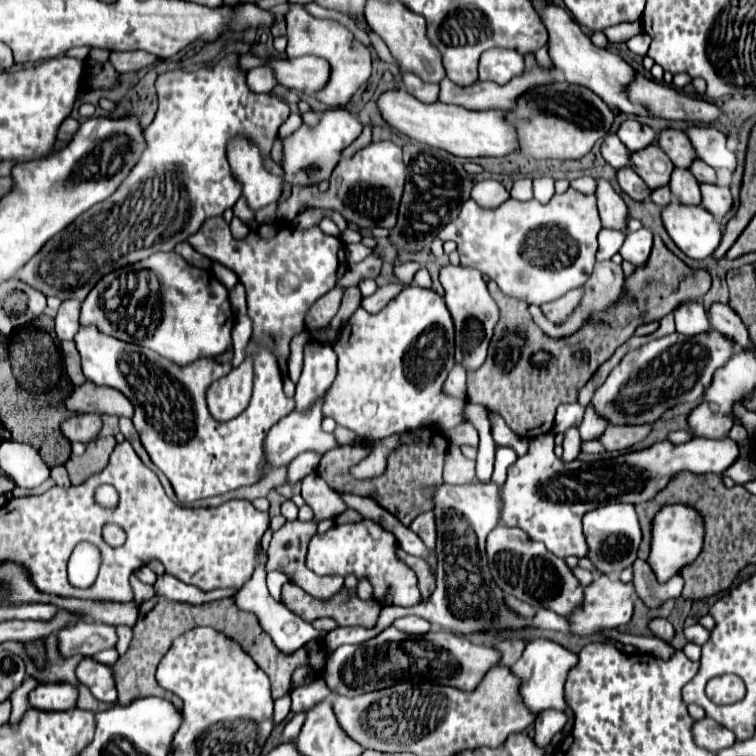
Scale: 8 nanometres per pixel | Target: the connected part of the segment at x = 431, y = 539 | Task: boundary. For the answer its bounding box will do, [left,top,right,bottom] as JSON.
[410,511,436,549]

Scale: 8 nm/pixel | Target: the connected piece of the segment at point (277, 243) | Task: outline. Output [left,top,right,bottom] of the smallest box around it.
[188,217,344,357]

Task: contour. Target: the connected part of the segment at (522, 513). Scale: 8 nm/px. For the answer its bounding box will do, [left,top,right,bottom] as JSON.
[502,433,738,557]

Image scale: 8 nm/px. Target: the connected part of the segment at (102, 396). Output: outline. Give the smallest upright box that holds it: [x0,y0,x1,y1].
[66,381,132,419]

